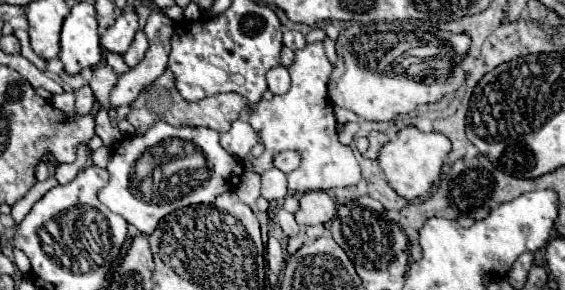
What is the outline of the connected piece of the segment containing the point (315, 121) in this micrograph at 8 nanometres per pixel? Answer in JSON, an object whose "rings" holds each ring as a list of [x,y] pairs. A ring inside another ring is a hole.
{"rings":[[[311,43],[295,51],[295,61],[289,67],[291,89],[285,95],[275,95],[271,101],[259,101],[257,109],[247,115],[247,121],[259,133],[265,145],[265,153],[257,159],[245,161],[245,169],[261,175],[263,171],[273,169],[273,155],[295,149],[301,153],[301,165],[297,171],[289,173],[291,193],[351,187],[361,179],[361,169],[351,147],[341,145],[337,139],[337,121],[333,105],[327,99],[327,79],[331,69],[333,67],[321,43]]]}

